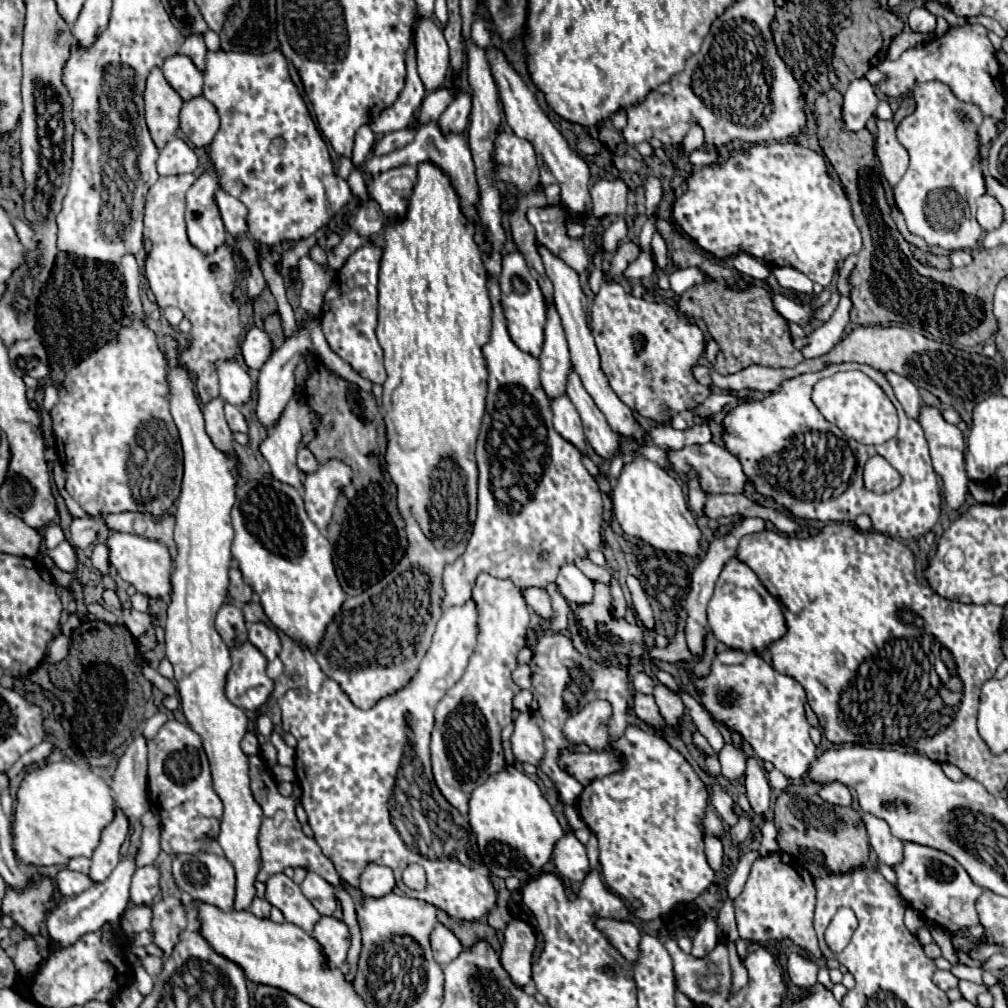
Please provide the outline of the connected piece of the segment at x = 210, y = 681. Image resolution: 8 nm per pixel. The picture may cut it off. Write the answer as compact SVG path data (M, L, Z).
M164 337L160 347L168 361L168 383L170 383L170 405L172 417L180 433L184 453L184 477L182 491L176 509L176 531L178 543L176 565L172 573L172 601L166 619L166 657L174 665L174 677L178 683L182 713L188 725L202 737L204 751L210 761L214 791L224 803L222 829L218 845L236 869L236 899L234 909L244 911L250 907L256 889L254 881L260 871L260 847L258 831L262 823L262 809L252 797L248 779L248 757L240 749L240 741L246 735L246 713L232 705L226 695L226 675L232 667L230 651L214 629L218 609L228 597L228 569L232 563L232 537L234 529L230 523L230 509L234 505L234 489L238 483L236 461L218 451L208 433L204 431L204 417L200 401L194 391L194 381L186 369L178 363L178 343L172 337Z

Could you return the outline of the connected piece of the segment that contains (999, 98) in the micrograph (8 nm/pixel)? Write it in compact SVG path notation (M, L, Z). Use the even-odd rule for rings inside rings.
M982 25L950 27L942 37L936 37L922 47L904 51L896 61L882 61L878 69L886 73L886 81L878 87L878 91L888 97L900 97L914 87L914 81L942 81L960 101L976 103L984 115L1004 121L1006 87L1002 67L994 53L988 31Z

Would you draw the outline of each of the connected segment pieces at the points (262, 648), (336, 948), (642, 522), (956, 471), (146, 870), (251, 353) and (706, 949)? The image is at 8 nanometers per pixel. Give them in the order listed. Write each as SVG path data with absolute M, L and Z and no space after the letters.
M252 623L248 625L248 641L268 659L274 661L280 653L280 639L276 631L272 631L264 623Z
M322 917L312 935L316 941L320 941L328 967L340 967L346 961L346 953L350 949L350 931L344 921L336 917Z
M636 457L624 465L618 483L612 489L614 515L626 535L638 537L650 543L654 549L682 553L688 557L700 557L702 533L696 525L696 517L690 513L680 483L656 463Z
M926 403L922 405L920 415L918 415L918 423L924 429L924 437L928 441L934 471L944 481L944 501L948 507L958 509L964 505L966 493L968 493L968 477L966 477L966 469L964 469L964 437L956 425L950 425L944 421L942 411L934 405L926 405Z
M146 865L136 869L132 877L132 887L130 887L130 899L136 905L150 905L154 895L158 893L158 881L160 881L160 871L154 865Z
M252 327L248 333L246 333L246 339L242 343L242 357L246 361L246 365L250 369L260 369L268 357L272 355L272 339L258 327Z
M706 919L704 925L700 925L696 937L694 937L694 949L692 949L692 957L696 959L704 959L720 941L718 937L718 927L714 923L714 919Z

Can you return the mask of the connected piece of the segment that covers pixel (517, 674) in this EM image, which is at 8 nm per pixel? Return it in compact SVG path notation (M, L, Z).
M518 665L518 669L512 673L512 679L522 687L528 689L530 687L530 665Z

